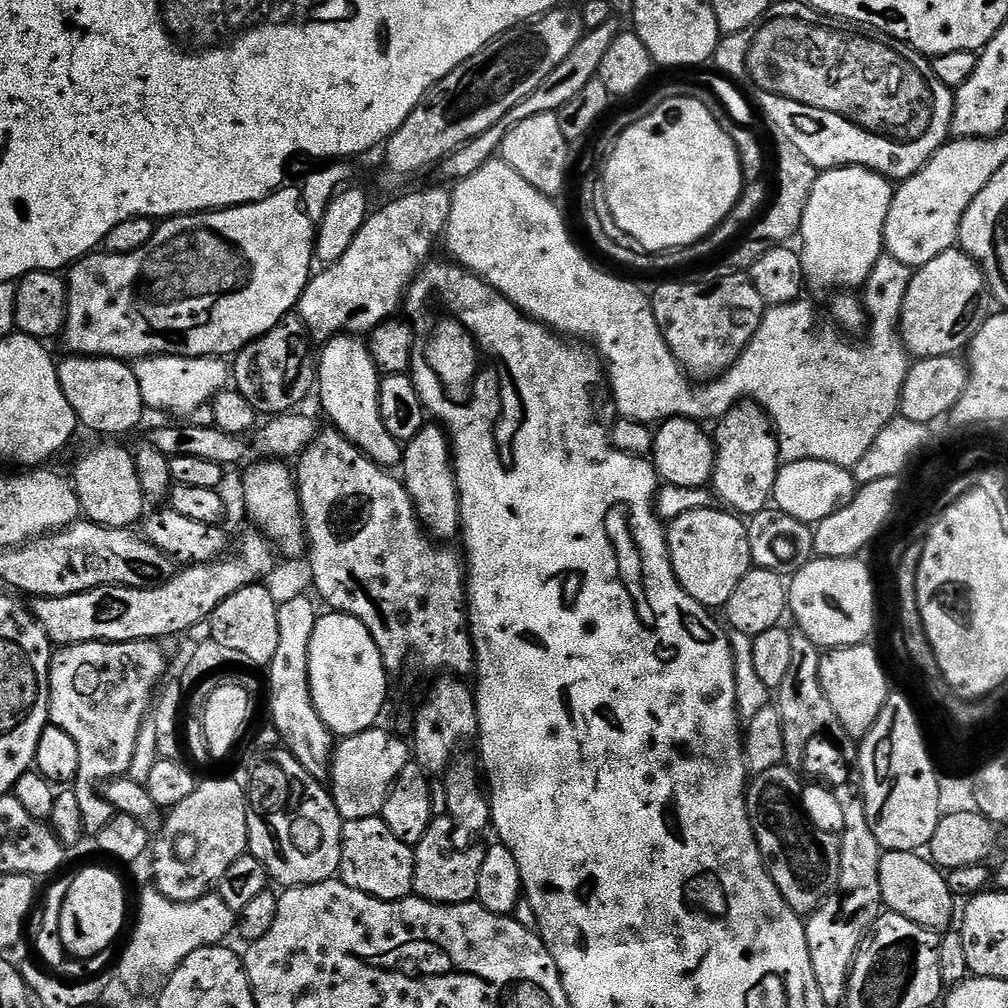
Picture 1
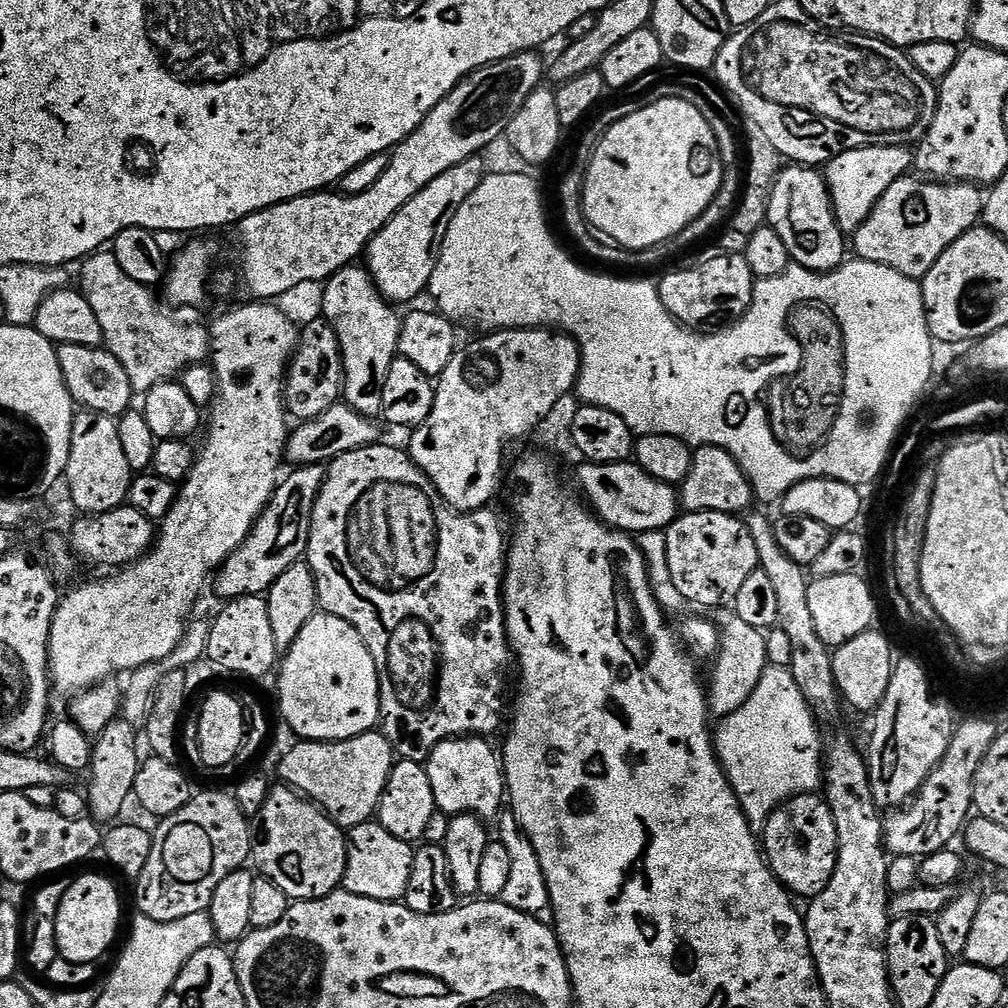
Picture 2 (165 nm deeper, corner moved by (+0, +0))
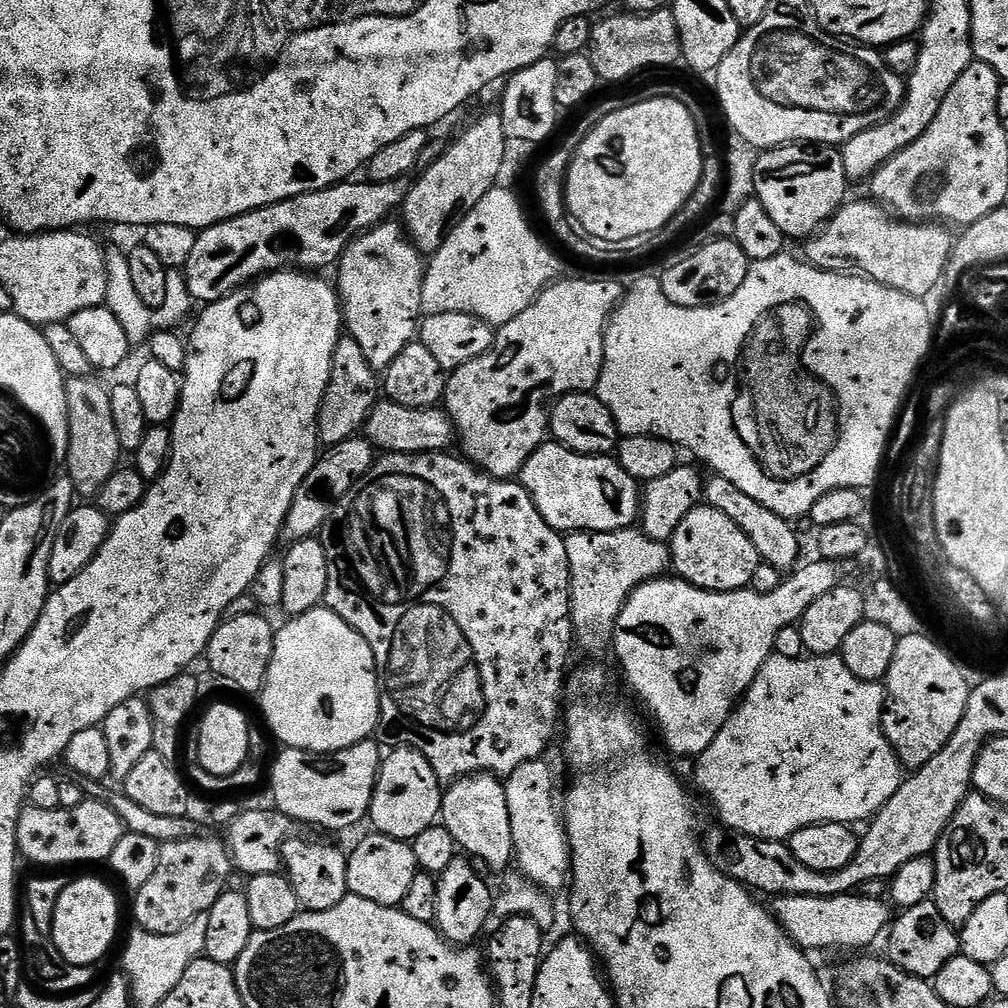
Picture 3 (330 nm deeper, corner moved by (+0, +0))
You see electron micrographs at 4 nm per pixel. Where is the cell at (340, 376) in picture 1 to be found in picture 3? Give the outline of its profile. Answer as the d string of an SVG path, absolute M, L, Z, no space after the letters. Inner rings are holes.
M392 223L377 224L372 231L356 237L340 257L340 277L334 280L344 310L347 335L352 336L358 346L362 346L366 362L370 362L370 366L377 370L388 368L390 362L394 362L394 358L398 358L398 354L402 354L402 350L406 350L406 346L417 339L418 325L422 319L420 303L426 260L408 239L405 229L399 223Z

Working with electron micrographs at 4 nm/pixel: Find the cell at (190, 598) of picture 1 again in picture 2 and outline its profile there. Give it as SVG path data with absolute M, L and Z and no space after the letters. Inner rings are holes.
M305 464L297 467L293 472L296 473L289 480L287 477L277 487L272 500L264 508L264 513L252 527L252 533L248 535L248 540L242 546L238 546L238 550L234 550L234 554L230 554L224 567L217 571L214 577L214 592L216 588L217 594L222 598L221 601L227 602L243 596L258 596L267 593L272 584L278 582L278 578L282 578L282 574L286 574L286 570L290 570L290 566L301 563L305 559L312 529L312 511L316 505L316 496L319 495L324 485L326 468L323 464Z

